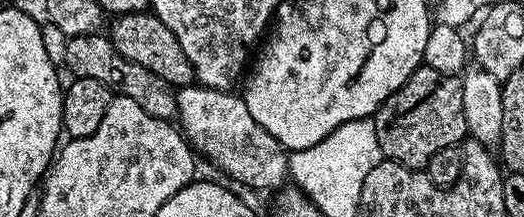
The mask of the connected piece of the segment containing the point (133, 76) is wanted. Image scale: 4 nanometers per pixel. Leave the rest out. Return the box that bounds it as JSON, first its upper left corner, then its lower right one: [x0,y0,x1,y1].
[65,32,178,119]

